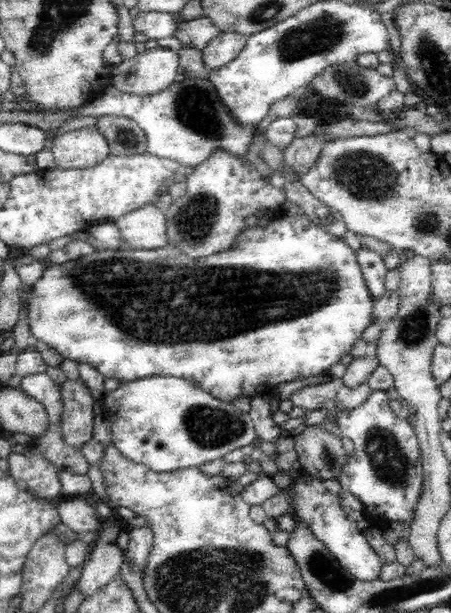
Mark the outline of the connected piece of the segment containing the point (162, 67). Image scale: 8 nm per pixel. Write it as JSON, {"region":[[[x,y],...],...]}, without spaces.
{"region":[[[165,47],[142,49],[136,58],[122,59],[111,69],[110,87],[122,92],[160,92],[181,79],[179,54]]]}

